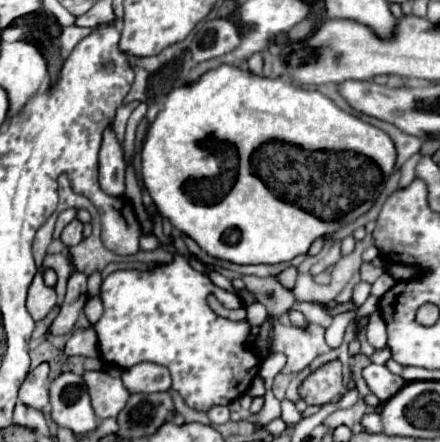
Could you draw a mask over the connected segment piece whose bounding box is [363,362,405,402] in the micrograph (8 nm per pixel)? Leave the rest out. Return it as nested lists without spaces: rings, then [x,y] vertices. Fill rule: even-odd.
[[[369,364],[363,368],[363,378],[369,386],[369,390],[381,400],[389,400],[391,396],[395,396],[399,392],[399,388],[405,384],[399,376],[391,374],[385,366],[379,366],[379,364]]]

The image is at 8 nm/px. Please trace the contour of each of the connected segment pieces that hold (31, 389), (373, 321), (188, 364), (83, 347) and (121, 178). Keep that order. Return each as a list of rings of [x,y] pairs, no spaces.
[[[41,364],[31,370],[19,390],[19,400],[35,410],[43,410],[49,404],[49,366]]]
[[[373,312],[369,316],[369,324],[367,324],[367,340],[373,344],[373,347],[385,347],[387,345],[387,332],[385,322],[377,312]]]
[[[175,256],[171,264],[157,266],[151,272],[139,272],[139,270],[113,272],[101,284],[101,298],[105,304],[105,312],[95,324],[95,330],[99,336],[101,360],[105,364],[119,366],[123,370],[139,362],[155,362],[169,368],[173,378],[173,390],[177,390],[185,398],[185,402],[195,410],[207,412],[211,406],[231,404],[241,394],[245,394],[245,390],[257,376],[261,360],[257,358],[253,346],[245,344],[245,338],[249,334],[247,320],[231,322],[227,318],[217,316],[205,302],[205,296],[209,292],[213,292],[225,308],[243,306],[237,296],[217,288],[207,276],[203,276],[201,272],[195,272],[183,256]]]
[[[75,330],[63,350],[67,356],[93,356],[97,358],[97,336],[93,330]]]
[[[111,126],[103,134],[99,152],[99,182],[109,196],[125,196],[125,158]]]

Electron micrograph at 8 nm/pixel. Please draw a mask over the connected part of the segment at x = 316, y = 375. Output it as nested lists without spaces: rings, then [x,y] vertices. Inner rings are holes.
[[[331,360],[329,364],[323,364],[321,368],[313,370],[309,378],[301,382],[299,396],[307,404],[329,404],[331,400],[339,398],[345,392],[345,386],[341,382],[341,362]]]

